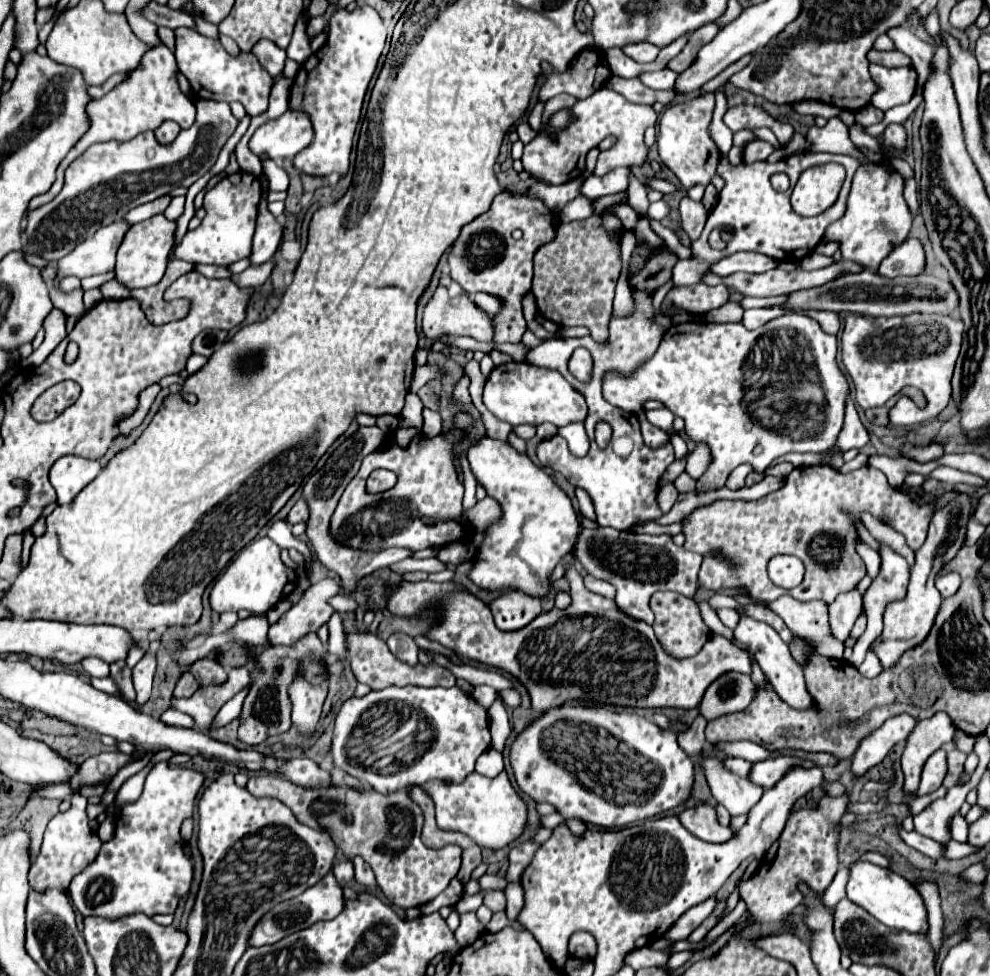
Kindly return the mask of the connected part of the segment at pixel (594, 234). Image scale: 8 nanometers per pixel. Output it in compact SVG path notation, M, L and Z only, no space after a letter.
M590 216L586 220L560 224L558 236L538 248L534 254L532 294L542 318L552 320L558 326L586 326L598 342L608 338L614 288L622 270L622 230L616 230L614 234L616 238L604 228L602 216Z

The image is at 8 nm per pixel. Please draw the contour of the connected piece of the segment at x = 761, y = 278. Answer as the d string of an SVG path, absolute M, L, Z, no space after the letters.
M840 260L832 266L826 266L826 268L820 268L820 270L812 270L812 272L804 272L804 270L794 270L794 272L782 272L782 270L768 270L764 274L746 274L746 272L736 272L736 274L730 274L726 278L720 278L716 276L714 272L706 272L702 276L702 282L708 284L708 286L718 286L718 284L724 284L724 286L730 286L738 292L742 292L744 296L780 296L780 294L792 294L792 292L798 292L798 290L804 290L804 288L816 288L816 286L824 286L828 284L828 280L836 280L836 276L844 276L844 272L862 272L864 268L860 264L854 264L854 262L846 262L846 260Z

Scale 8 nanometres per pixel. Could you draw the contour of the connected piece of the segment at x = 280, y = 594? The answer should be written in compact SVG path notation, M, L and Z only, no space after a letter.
M270 538L252 540L220 574L216 580L212 594L210 594L210 606L214 612L226 612L226 610L250 610L250 612L268 612L278 600L286 598L294 590L294 570L290 570L280 560L280 546L276 546Z

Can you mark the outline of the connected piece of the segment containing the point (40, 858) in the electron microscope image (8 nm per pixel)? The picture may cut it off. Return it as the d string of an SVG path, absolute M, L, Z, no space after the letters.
M72 796L70 798L70 810L56 814L48 822L48 828L44 832L44 842L42 842L42 848L40 848L40 854L32 862L30 874L28 874L30 886L34 890L42 892L46 888L58 888L58 890L66 892L66 888L72 882L72 878L76 874L80 874L88 864L92 864L92 860L98 856L102 842L98 840L98 836L88 826L86 804L88 804L86 798Z

